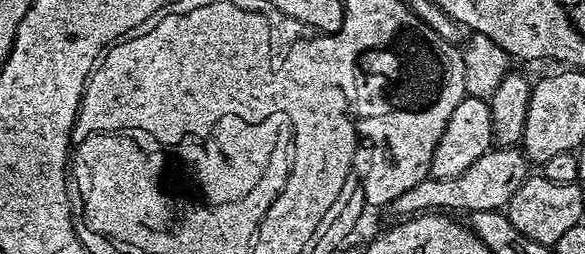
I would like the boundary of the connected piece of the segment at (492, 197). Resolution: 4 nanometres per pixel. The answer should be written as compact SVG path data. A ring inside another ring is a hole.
M517 147L494 148L486 152L476 160L464 172L464 174L450 179L436 179L426 177L422 181L400 194L390 205L391 211L400 214L399 216L411 216L422 214L431 210L462 210L464 214L479 212L480 210L496 209L507 207L511 196L523 184L529 175L529 161L525 153Z

